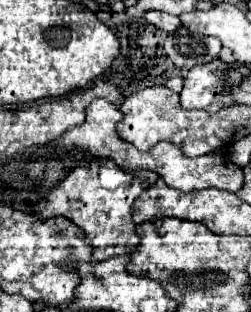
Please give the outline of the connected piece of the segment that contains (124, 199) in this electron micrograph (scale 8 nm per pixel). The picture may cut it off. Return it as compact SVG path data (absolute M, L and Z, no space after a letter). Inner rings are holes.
M98 160L74 168L72 172L66 174L62 182L58 182L52 188L52 192L44 198L44 202L34 204L32 208L36 218L64 216L72 224L82 228L88 244L94 248L92 258L96 262L108 260L112 256L130 254L138 246L140 236L136 234L136 224L132 222L132 202L160 178L154 172L122 172L120 174L122 180L116 188L104 188L100 184L100 168L102 162Z

